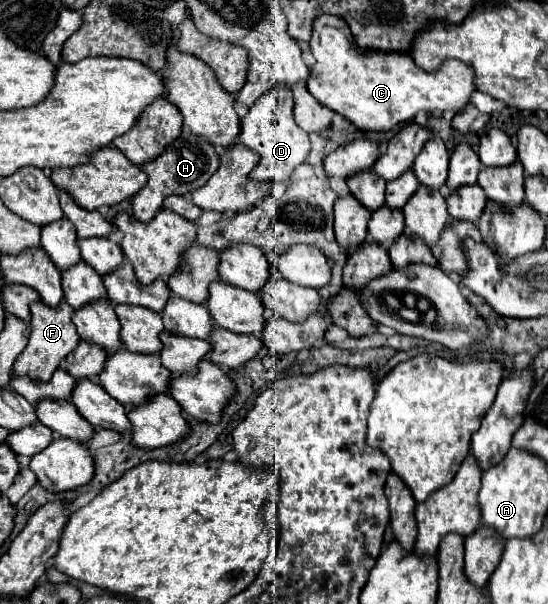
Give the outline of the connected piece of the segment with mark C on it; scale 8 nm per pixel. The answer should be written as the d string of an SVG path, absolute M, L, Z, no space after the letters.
M319 16L313 24L309 44L317 62L307 80L307 90L323 106L341 114L363 132L389 132L401 122L415 120L421 110L427 114L459 114L465 110L471 94L477 90L473 68L461 60L447 60L437 72L425 72L409 54L359 50L349 26L339 16Z

